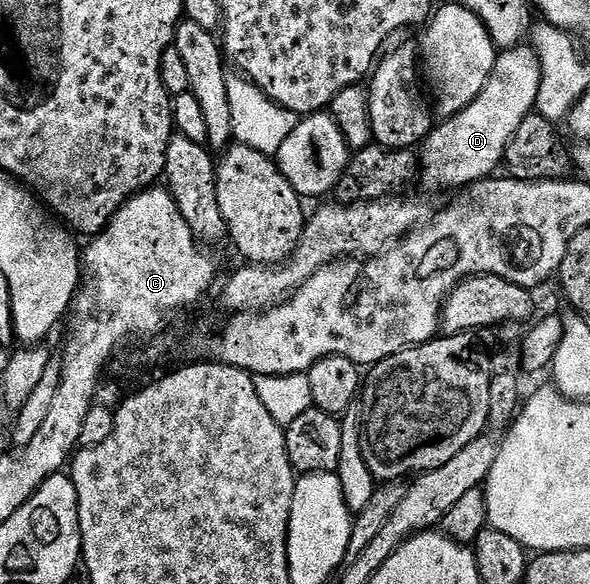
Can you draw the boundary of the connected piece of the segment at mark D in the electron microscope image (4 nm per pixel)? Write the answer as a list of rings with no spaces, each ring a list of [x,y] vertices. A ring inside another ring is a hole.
[[[532,48],[504,50],[478,97],[465,110],[442,120],[425,138],[419,149],[420,184],[445,189],[448,185],[468,187],[492,178],[502,168],[507,143],[519,131],[519,123],[534,112],[540,78],[541,60]]]

